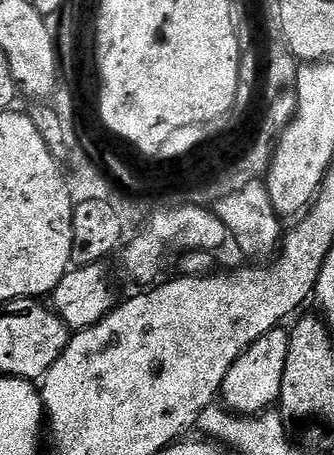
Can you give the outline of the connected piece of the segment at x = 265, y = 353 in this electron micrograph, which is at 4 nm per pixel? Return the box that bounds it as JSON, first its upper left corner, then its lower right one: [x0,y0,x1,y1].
[221,330,290,416]

